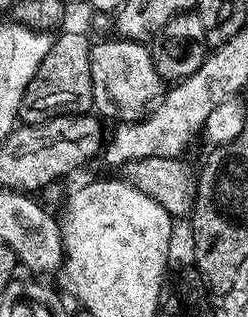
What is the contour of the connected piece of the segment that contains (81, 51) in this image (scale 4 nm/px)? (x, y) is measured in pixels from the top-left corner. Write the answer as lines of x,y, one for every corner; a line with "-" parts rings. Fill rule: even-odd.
63,31
55,39
51,50
39,64
35,76
28,83
20,100
18,118
23,125
41,124
59,114
78,110
81,104
89,105
92,100
92,72
90,49
92,40
82,32

